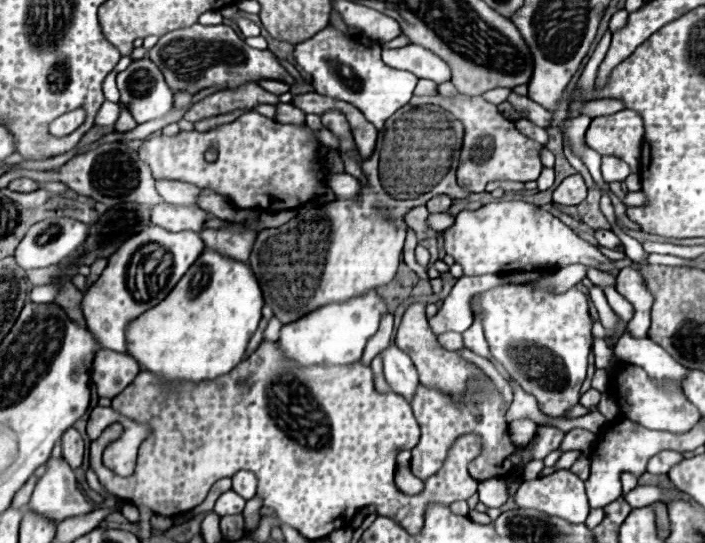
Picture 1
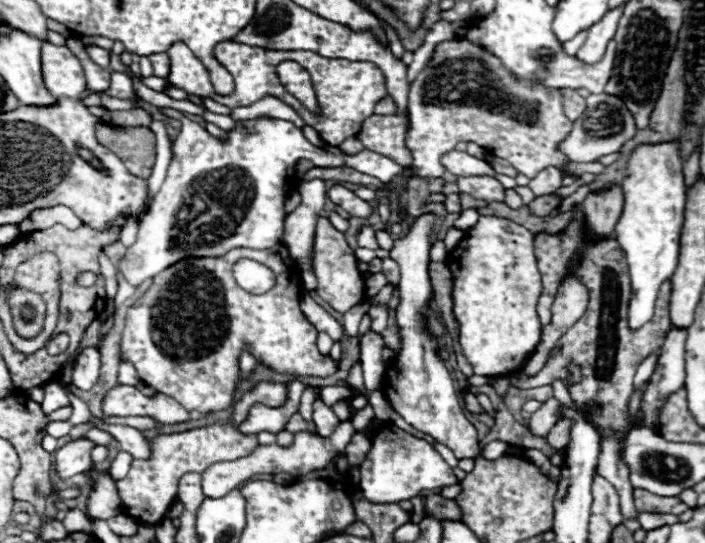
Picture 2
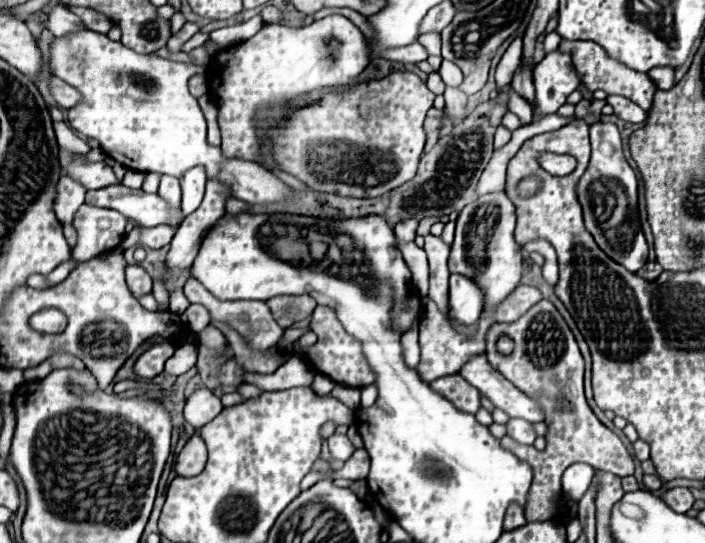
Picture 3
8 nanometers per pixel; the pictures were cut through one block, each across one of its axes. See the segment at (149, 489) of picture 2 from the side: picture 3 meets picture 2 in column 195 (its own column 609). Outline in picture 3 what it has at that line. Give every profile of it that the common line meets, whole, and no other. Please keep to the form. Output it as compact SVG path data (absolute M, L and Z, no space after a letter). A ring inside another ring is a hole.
M542 300L534 304L520 320L510 324L492 324L486 334L486 354L490 364L508 378L518 390L526 396L532 396L542 408L544 422L548 426L546 432L546 448L534 450L532 454L516 454L520 460L528 462L534 470L534 482L526 500L526 520L530 522L556 522L558 520L558 496L562 494L562 474L570 464L586 462L598 470L612 472L620 478L634 474L634 460L622 440L606 428L590 410L584 398L584 360L564 318L558 314L552 302ZM506 334L506 338L514 340L514 352L500 354L498 338Z

